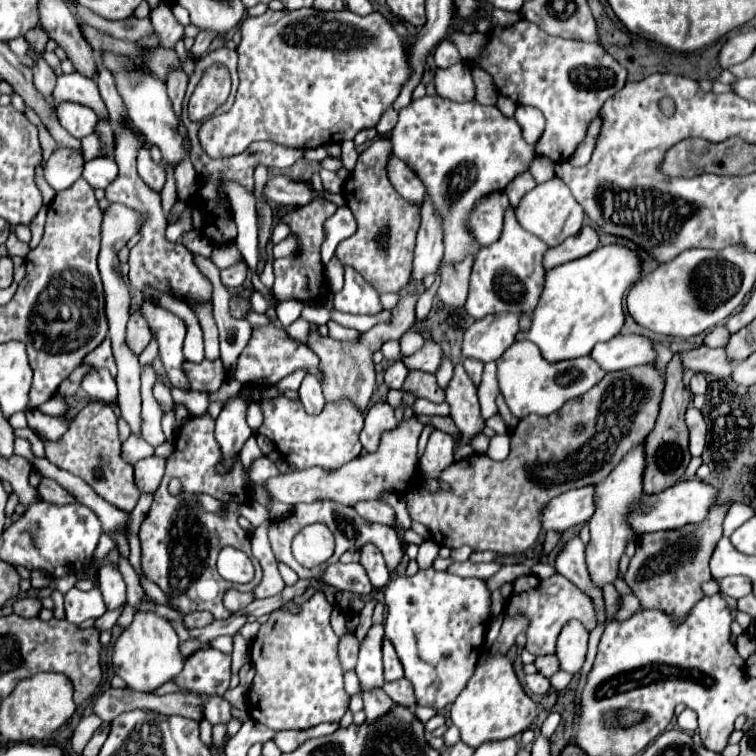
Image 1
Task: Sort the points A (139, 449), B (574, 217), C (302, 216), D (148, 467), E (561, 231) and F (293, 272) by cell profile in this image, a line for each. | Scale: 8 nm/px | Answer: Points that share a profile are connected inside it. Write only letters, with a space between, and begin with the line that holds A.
A
B E
C F
D

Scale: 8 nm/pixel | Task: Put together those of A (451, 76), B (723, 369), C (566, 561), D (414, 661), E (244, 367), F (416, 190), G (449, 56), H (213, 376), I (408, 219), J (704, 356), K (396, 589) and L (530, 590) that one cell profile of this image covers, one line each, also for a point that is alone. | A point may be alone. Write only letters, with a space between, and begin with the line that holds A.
A
B J
C
D K
E
F
G
H
I
L

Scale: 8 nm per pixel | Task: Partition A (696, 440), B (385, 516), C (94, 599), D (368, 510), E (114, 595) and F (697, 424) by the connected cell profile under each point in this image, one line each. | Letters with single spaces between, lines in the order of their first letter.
A F
B D
C
E

